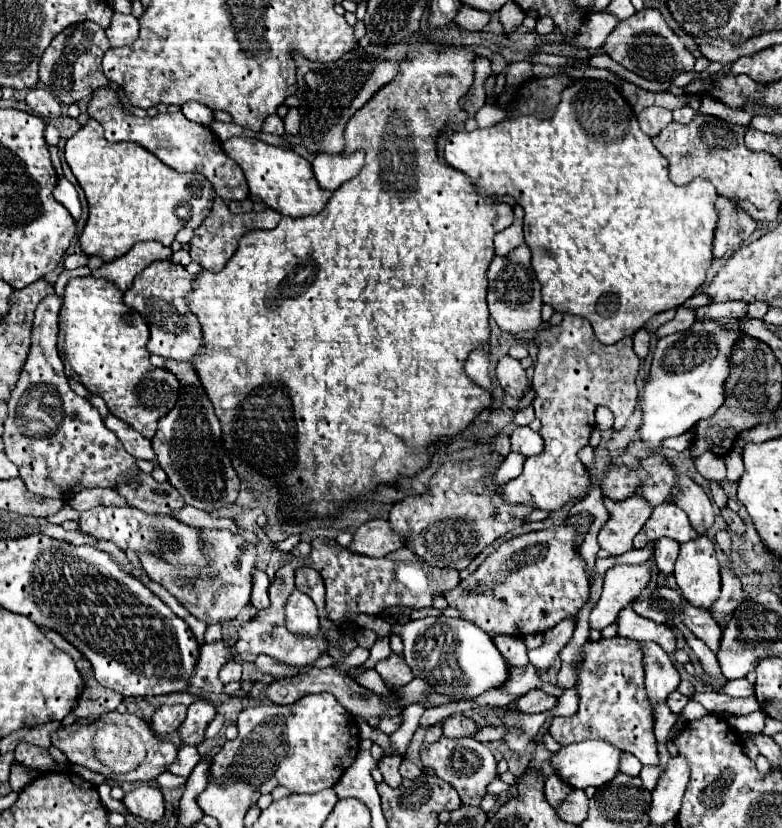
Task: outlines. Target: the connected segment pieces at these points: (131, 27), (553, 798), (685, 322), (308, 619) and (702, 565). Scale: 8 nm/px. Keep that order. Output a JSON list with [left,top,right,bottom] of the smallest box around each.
[[107,14,139,46],[545,774,571,808],[655,308,695,338],[285,590,319,636],[673,535,720,610]]

